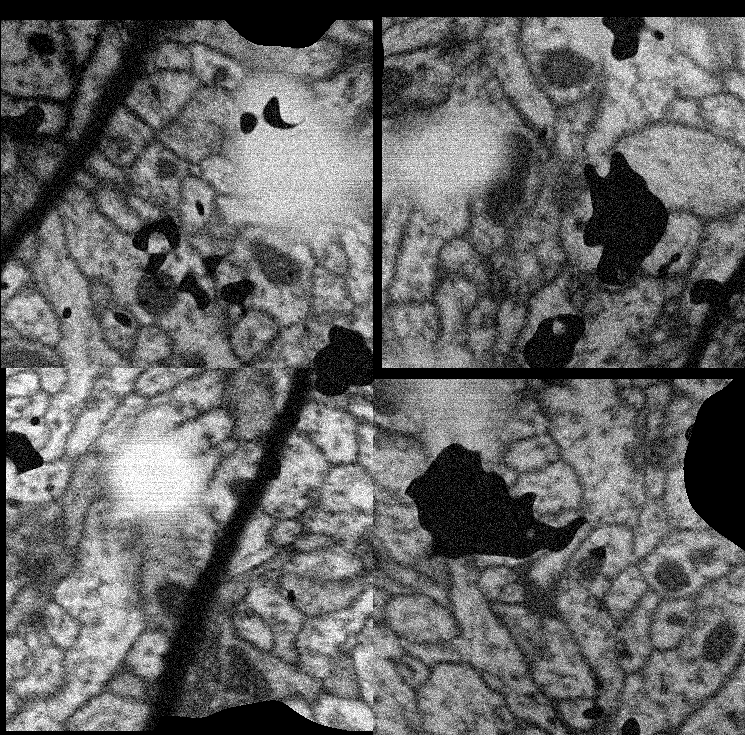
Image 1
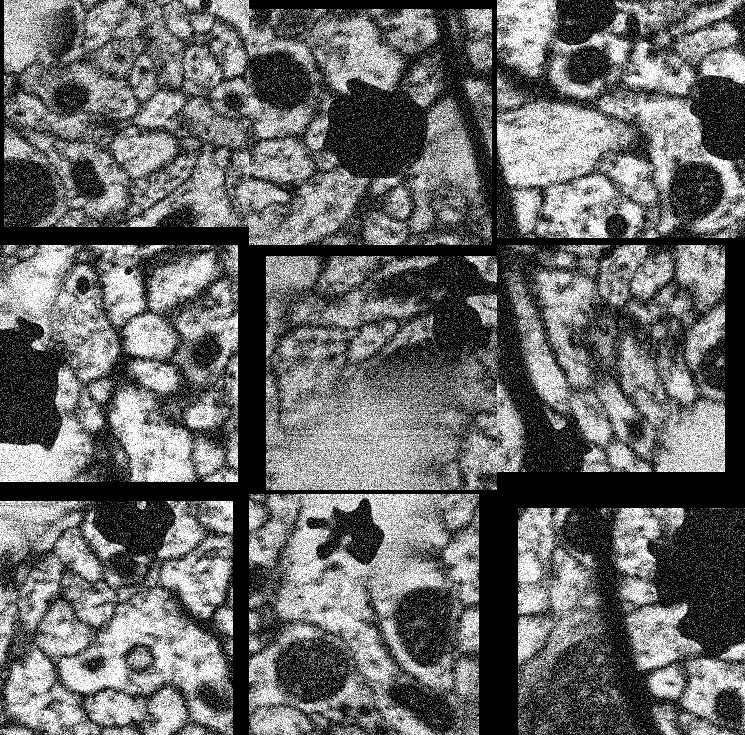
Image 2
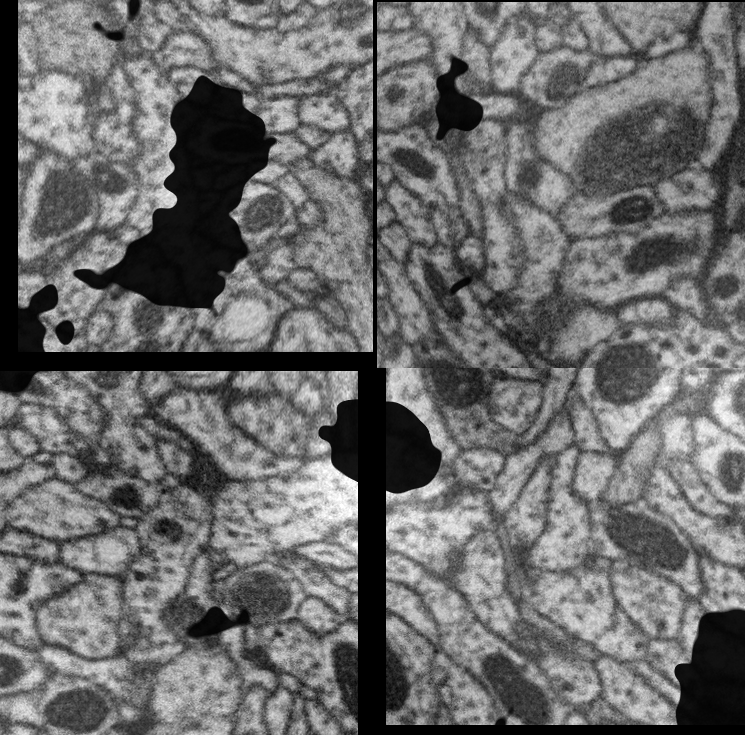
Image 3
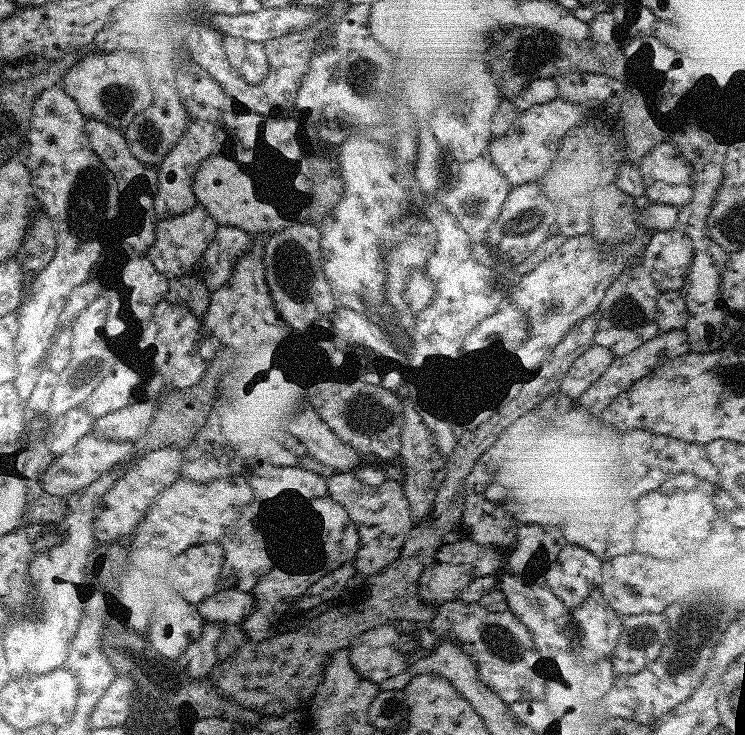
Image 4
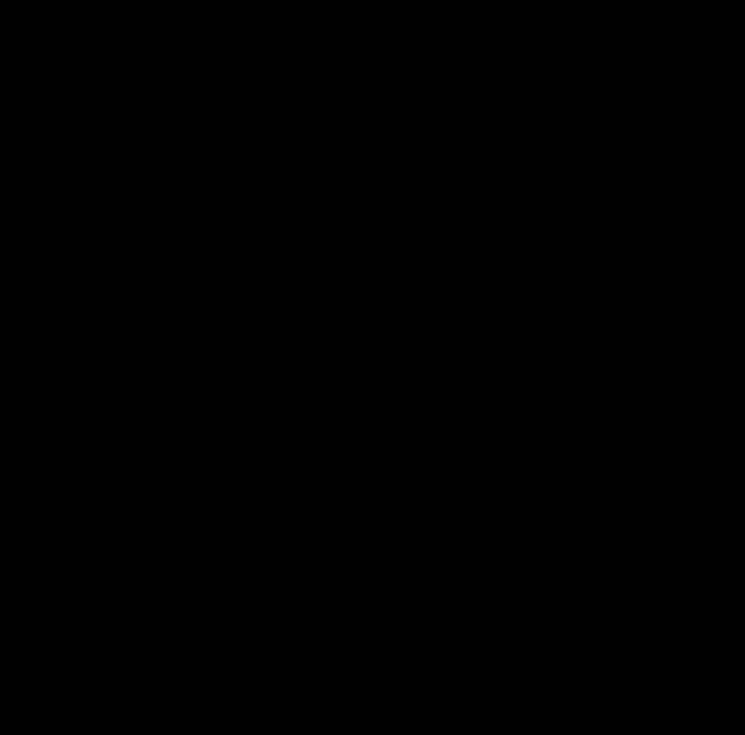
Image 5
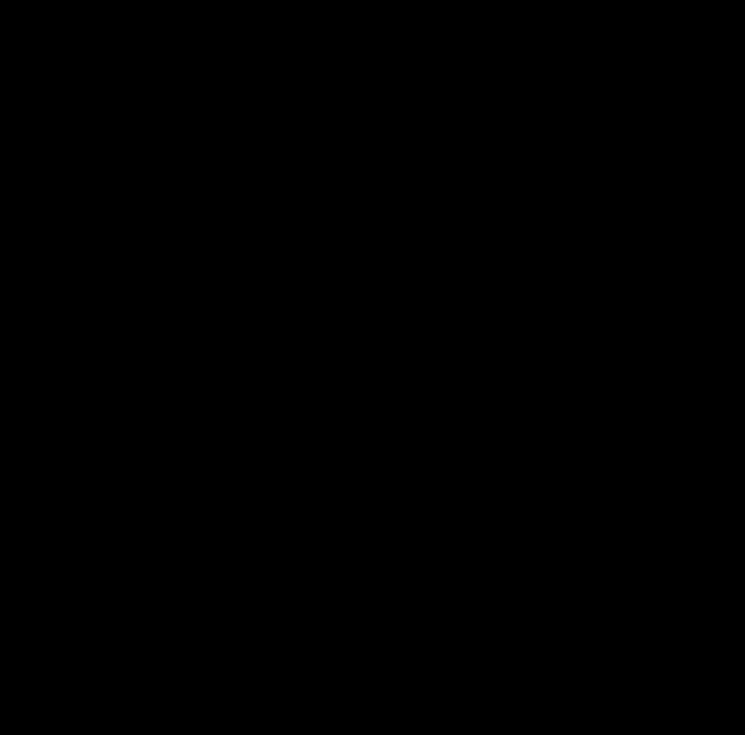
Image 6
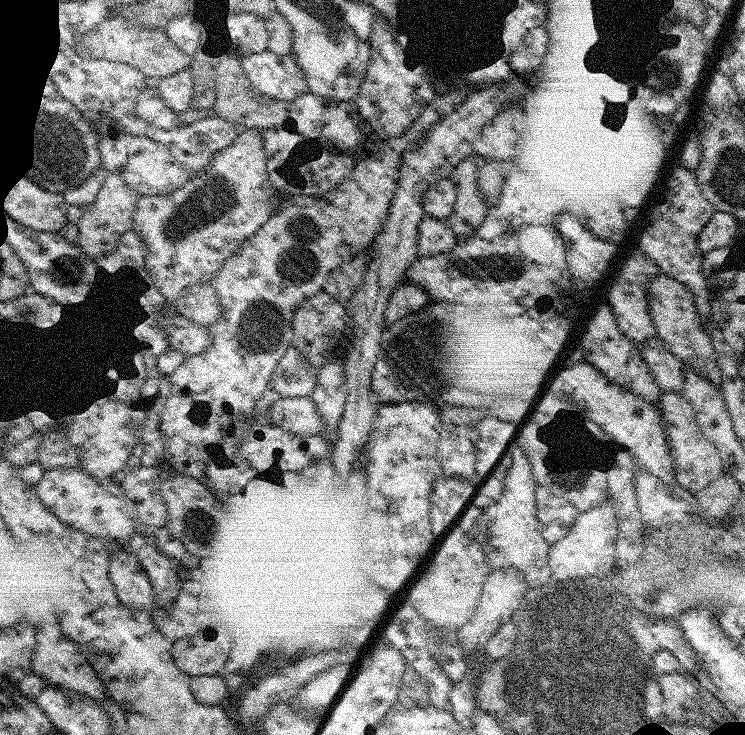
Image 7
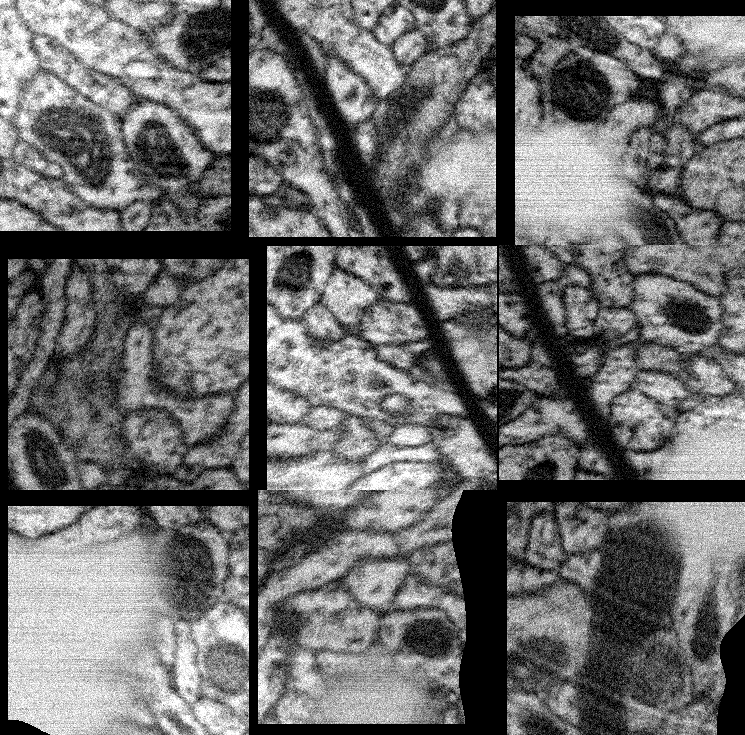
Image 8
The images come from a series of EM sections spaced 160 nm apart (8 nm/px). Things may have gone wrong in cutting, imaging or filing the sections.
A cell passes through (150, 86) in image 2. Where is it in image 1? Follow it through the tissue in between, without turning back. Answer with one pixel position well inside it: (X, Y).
(209, 66)

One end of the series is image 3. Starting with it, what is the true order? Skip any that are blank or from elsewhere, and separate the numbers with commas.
3, 8, 2, 7, 1, 4

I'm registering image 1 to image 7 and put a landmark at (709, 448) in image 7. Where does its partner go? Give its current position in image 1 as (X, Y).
(97, 451)

